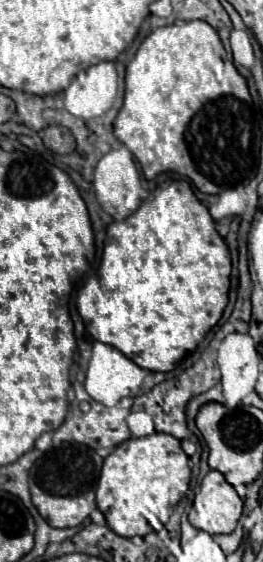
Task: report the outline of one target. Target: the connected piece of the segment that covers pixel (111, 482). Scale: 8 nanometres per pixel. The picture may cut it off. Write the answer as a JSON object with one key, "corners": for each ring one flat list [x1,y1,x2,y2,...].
{"corners":[[153,432,145,438,129,438,121,442,105,460,101,468,97,490,95,490,96,504,103,512,107,526,125,538,133,536,145,536,152,531,159,531,169,520,173,508,183,498,183,494,189,490,191,480,191,468,189,468,189,456,183,452,181,442,173,438,171,434]]}

